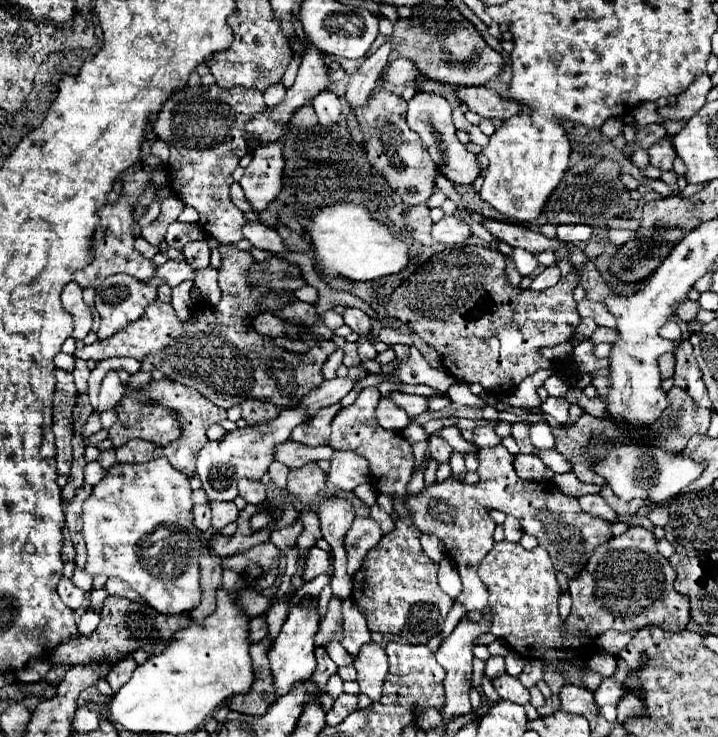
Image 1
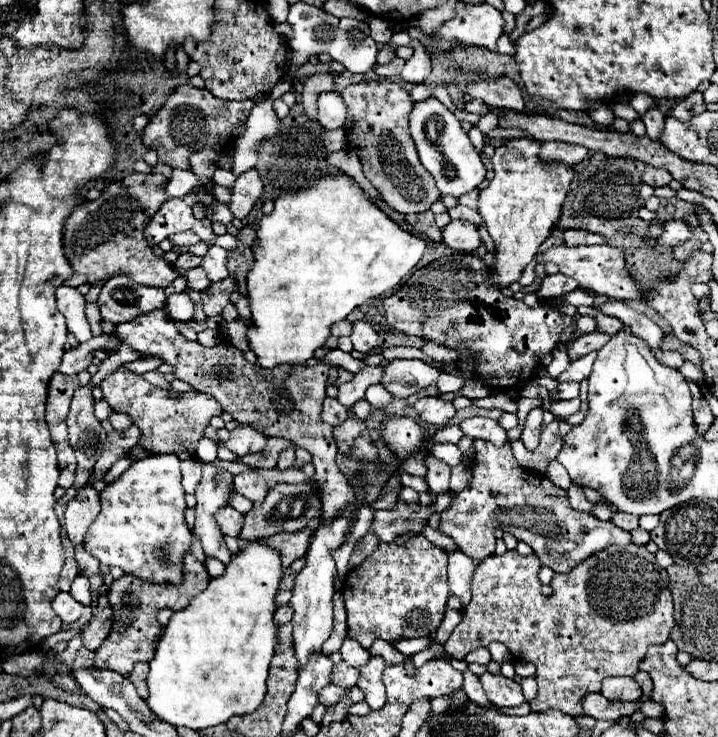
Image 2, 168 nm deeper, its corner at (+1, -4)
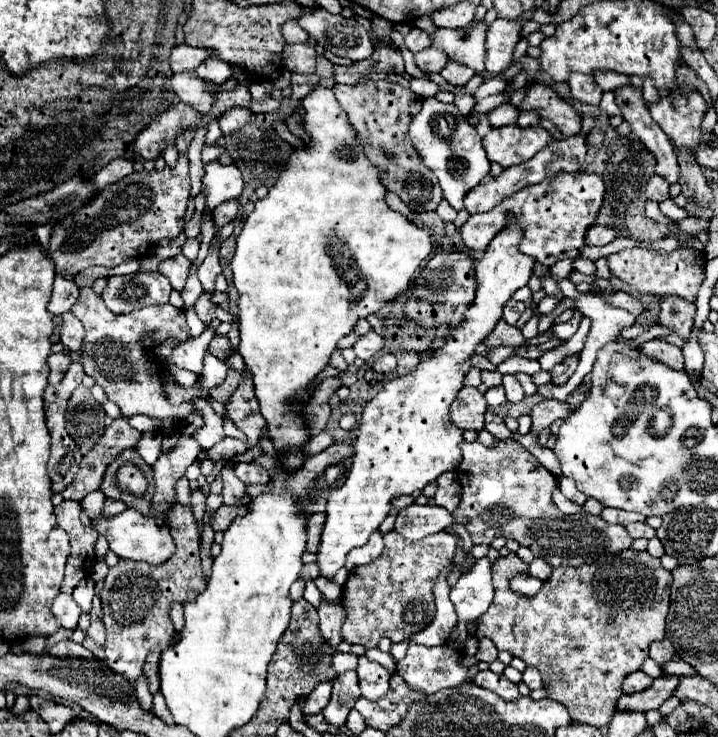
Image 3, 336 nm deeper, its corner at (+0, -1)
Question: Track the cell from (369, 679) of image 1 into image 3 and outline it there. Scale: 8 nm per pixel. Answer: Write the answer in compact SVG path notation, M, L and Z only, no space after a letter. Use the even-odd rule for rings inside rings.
M367 656L359 658L359 666L357 666L357 674L359 674L359 686L361 686L361 694L369 700L381 698L387 690L389 690L389 680L391 680L391 672L387 668L383 668L377 662L367 660Z

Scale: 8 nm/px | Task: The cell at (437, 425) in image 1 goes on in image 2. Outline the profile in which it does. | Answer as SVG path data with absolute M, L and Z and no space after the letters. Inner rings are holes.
M470 417L460 423L460 429L472 439L486 439L496 447L502 447L502 443L508 441L506 431L498 425L498 421L492 421L488 417Z

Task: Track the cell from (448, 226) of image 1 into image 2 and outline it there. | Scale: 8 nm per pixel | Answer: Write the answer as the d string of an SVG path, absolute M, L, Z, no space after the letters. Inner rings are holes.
M450 221L442 229L442 237L442 243L454 253L468 253L480 245L478 229L470 221Z

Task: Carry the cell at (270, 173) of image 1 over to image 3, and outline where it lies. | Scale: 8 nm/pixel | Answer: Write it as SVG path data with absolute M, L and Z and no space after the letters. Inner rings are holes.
M225 202L219 204L213 210L213 222L215 222L215 230L223 228L227 222L233 222L237 218L237 202Z

